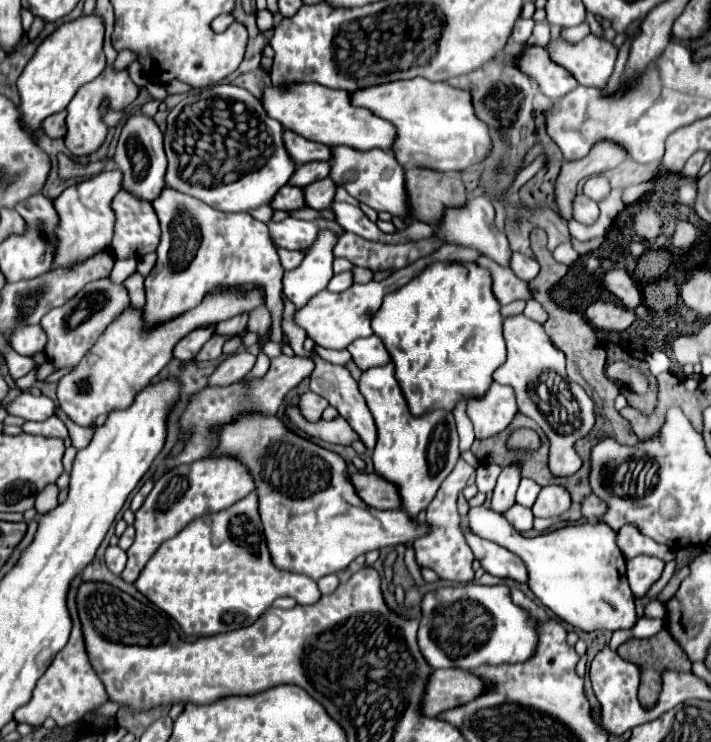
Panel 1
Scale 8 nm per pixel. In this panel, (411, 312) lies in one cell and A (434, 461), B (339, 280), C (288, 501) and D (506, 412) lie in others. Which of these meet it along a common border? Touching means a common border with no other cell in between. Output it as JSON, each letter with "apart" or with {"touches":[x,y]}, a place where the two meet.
{"A":{"touches":[405,396]},"B":"apart","C":"apart","D":{"touches":[483,394]}}

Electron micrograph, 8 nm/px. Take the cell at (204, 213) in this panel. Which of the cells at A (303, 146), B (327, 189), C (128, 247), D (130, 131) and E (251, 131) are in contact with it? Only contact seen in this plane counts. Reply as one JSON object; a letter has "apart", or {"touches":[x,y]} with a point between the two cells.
{"A":"apart","B":"apart","C":{"touches":[159,225]},"D":{"touches":[159,194]},"E":{"touches":[204,201]}}

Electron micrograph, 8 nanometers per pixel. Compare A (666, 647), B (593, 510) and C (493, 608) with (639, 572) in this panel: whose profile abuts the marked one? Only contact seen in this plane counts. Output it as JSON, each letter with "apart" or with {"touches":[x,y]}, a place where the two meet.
{"A":"apart","B":"apart","C":"apart"}

